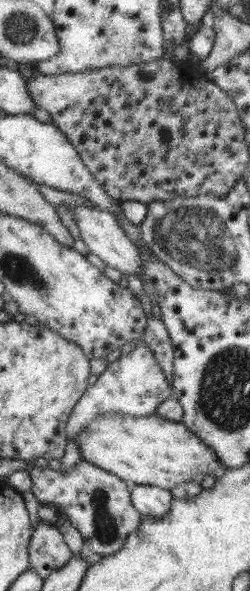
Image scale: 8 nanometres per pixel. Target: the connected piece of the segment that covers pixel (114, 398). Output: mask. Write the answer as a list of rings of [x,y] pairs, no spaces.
[[[138,343],[130,353],[121,354],[118,360],[108,363],[97,381],[87,387],[68,418],[67,437],[75,441],[77,435],[98,414],[126,414],[134,417],[152,415],[158,404],[170,398],[172,392],[172,386],[166,381],[155,355],[143,343]]]

